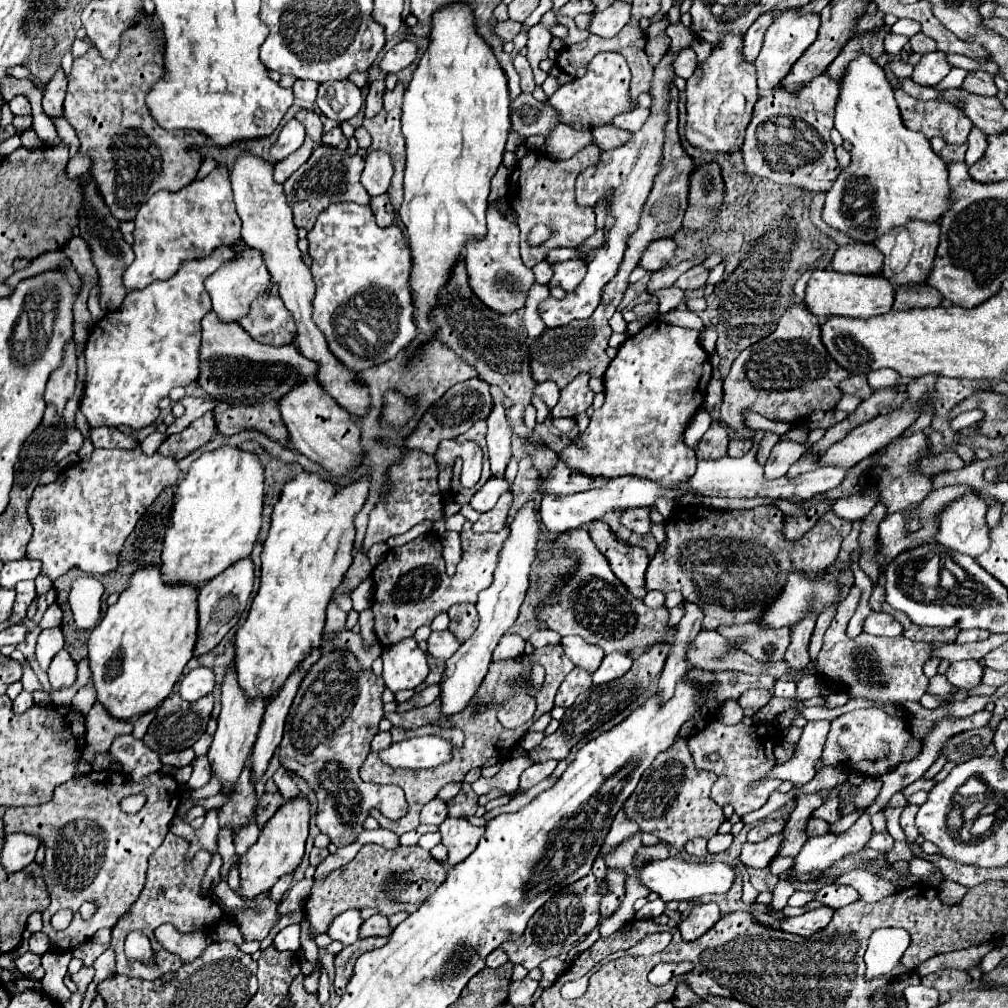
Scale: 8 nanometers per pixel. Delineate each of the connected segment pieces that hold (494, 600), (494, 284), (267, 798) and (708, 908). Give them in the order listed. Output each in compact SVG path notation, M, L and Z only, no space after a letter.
M530 499L514 515L514 521L510 525L510 535L506 537L502 551L500 551L500 559L498 559L498 567L494 571L492 585L488 589L480 591L480 595L478 595L476 607L478 607L478 615L480 615L480 625L478 625L476 633L468 641L464 641L460 645L460 649L446 661L444 677L440 683L442 713L452 715L452 713L462 711L468 705L468 701L474 697L478 685L482 683L484 673L488 671L488 665L492 661L492 651L496 649L502 635L518 619L518 611L520 611L520 605L528 591L530 571L532 571L532 565L536 559L536 545L542 535L540 525L542 525L542 521L540 521L538 509L536 509L534 501Z
M500 197L494 203L490 203L486 213L486 219L488 219L486 235L482 239L468 241L464 249L472 291L478 295L478 299L484 305L494 309L496 313L512 313L516 309L522 309L526 291L534 283L532 269L526 267L520 257L520 231L514 223L506 221L506 217L500 213L500 205L504 203L506 203L506 197Z
M268 779L268 781L266 781L266 791L264 791L264 795L258 799L258 805L256 805L256 809L258 809L258 811L256 811L256 823L258 823L258 827L266 825L266 821L276 813L276 809L278 809L282 803L284 803L284 799L282 799L276 783L274 783L272 779Z
M706 903L696 907L680 925L680 933L684 941L694 941L698 937L702 937L708 929L712 929L712 925L716 925L716 921L722 917L720 909L716 903Z

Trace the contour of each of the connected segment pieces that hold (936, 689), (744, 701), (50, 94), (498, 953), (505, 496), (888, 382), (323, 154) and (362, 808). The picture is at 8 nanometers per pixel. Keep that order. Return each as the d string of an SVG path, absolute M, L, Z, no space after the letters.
M934 675L934 677L930 679L928 693L934 693L934 695L950 695L952 689L954 689L954 687L948 683L946 675Z
M748 691L748 693L742 693L740 695L740 699L738 699L738 703L740 703L740 707L742 709L760 709L760 707L764 707L766 703L770 701L770 693L768 691Z
M60 67L54 73L54 77L48 81L48 85L44 87L42 107L44 107L48 117L60 117L62 115L62 101L64 101L64 95L66 95L66 85L68 85L66 73Z
M498 947L498 949L494 949L488 957L486 957L486 965L488 967L500 967L500 965L504 965L508 961L508 957L506 957L506 953Z
M506 491L500 495L498 503L494 505L494 509L486 511L480 515L480 519L472 525L472 531L474 533L484 533L484 531L500 531L506 523L506 517L508 517L508 511L512 507L512 495Z
M880 369L868 373L868 383L874 391L880 391L884 387L896 387L900 381L900 375L896 375L892 369Z
M316 145L310 159L284 181L286 199L294 211L294 223L310 231L316 221L316 215L334 201L356 201L360 205L368 205L370 195L360 183L362 169L364 169L364 159L360 155L350 157L340 147Z
M326 651L304 677L286 719L284 739L280 743L280 763L306 779L316 791L316 825L336 847L346 847L358 839L374 807L384 815L394 815L394 819L406 813L404 791L398 785L372 785L364 783L358 775L384 715L384 689L384 681L372 671L362 671L352 653Z

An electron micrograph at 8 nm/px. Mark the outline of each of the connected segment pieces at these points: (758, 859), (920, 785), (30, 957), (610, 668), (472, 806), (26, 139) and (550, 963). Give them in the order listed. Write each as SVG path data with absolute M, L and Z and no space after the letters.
M772 835L760 843L744 843L742 853L740 853L742 863L752 869L754 867L768 867L778 851L780 841L782 841L782 835Z
M918 779L915 782L913 782L912 784L910 784L907 787L905 787L904 789L902 789L901 792L908 799L912 794L914 794L922 789L924 791L930 791L930 789L932 789L932 787L934 787L934 783L936 783L936 781L934 781L934 779L930 779L930 781L928 781L928 779Z
M28 951L28 953L24 953L22 957L16 959L16 969L20 973L32 973L40 967L40 959L42 959L40 955L34 955L32 951Z
M612 653L612 655L606 655L604 661L602 661L602 665L592 673L594 685L608 683L608 681L614 681L614 679L622 677L624 673L628 673L630 667L632 667L630 655L624 655L624 653Z
M462 783L462 791L458 793L458 803L446 803L446 805L448 805L448 815L452 817L474 815L478 807L478 795L470 789L468 783Z
M32 129L22 131L20 139L22 139L22 147L26 147L26 149L38 149L38 147L42 147L42 141L38 139L38 135Z
M551 957L540 964L540 970L543 978L555 982L560 974L565 971L565 962L562 962L558 957Z

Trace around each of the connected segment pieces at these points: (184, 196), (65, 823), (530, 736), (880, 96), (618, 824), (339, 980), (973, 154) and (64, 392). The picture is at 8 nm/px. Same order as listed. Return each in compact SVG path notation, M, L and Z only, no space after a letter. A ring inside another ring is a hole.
M216 167L210 175L204 179L194 179L190 185L184 189L172 193L172 191L158 191L154 193L138 211L136 219L136 229L134 229L134 253L136 259L134 263L124 271L124 285L128 291L132 289L142 289L150 285L156 279L168 279L170 275L176 273L182 261L186 259L198 259L210 255L216 247L220 245L230 245L240 237L240 217L234 209L232 201L232 189L230 189L230 177L228 177L228 167Z
M92 771L92 773L82 775L78 779L70 779L64 785L58 785L54 789L52 799L44 805L10 807L4 813L4 817L2 817L4 833L24 831L24 833L36 835L38 839L42 839L46 843L46 859L42 863L42 875L44 875L52 903L42 913L42 919L44 919L42 933L48 935L50 947L54 947L54 949L74 949L80 943L88 941L98 929L112 928L116 925L118 917L124 915L126 909L130 909L130 905L138 899L138 895L144 887L144 879L146 879L148 857L164 841L164 835L170 829L170 821L174 819L180 801L182 801L182 797L180 797L180 791L178 791L178 783L174 781L172 775L152 773L142 783L134 783L134 781L126 779L122 773L116 773L116 771ZM144 789L146 789L146 805L134 815L124 813L120 809L120 801L128 795L140 795L140 793L144 793ZM94 899L98 901L98 911L94 913L94 917L90 921L80 919L80 913L78 913L80 905L84 901L94 901ZM58 909L72 909L74 911L72 927L64 929L62 933L56 933L50 925L50 917Z
M529 732L522 738L520 744L525 751L531 751L540 745L544 737L545 735L540 732Z
M866 53L856 57L840 79L834 127L854 149L850 165L840 171L826 195L822 217L828 225L852 235L854 241L872 243L874 237L910 219L942 217L950 195L946 163L932 151L924 133L904 127L886 71Z
M620 811L620 813L616 815L614 823L612 823L612 829L610 829L610 833L608 833L604 845L602 845L602 853L612 851L618 843L622 843L624 839L628 839L628 837L630 837L632 833L636 833L636 831L638 831L638 825L636 825L634 821L628 821L628 819L624 817L624 813Z
M368 937L368 939L360 939L356 941L354 945L348 945L344 947L336 959L334 959L334 965L336 965L336 979L334 979L334 989L342 995L344 989L346 989L346 983L352 975L352 967L356 963L356 959L364 953L364 951L370 951L370 949L376 949L376 947L382 947L388 943L388 937Z
M972 129L970 137L968 137L968 151L966 151L966 163L972 165L974 161L978 161L982 157L986 149L986 135L980 129Z
M70 343L64 353L64 363L50 375L44 399L46 403L52 403L62 415L68 399L74 393L74 387L76 387L76 347L74 343Z

